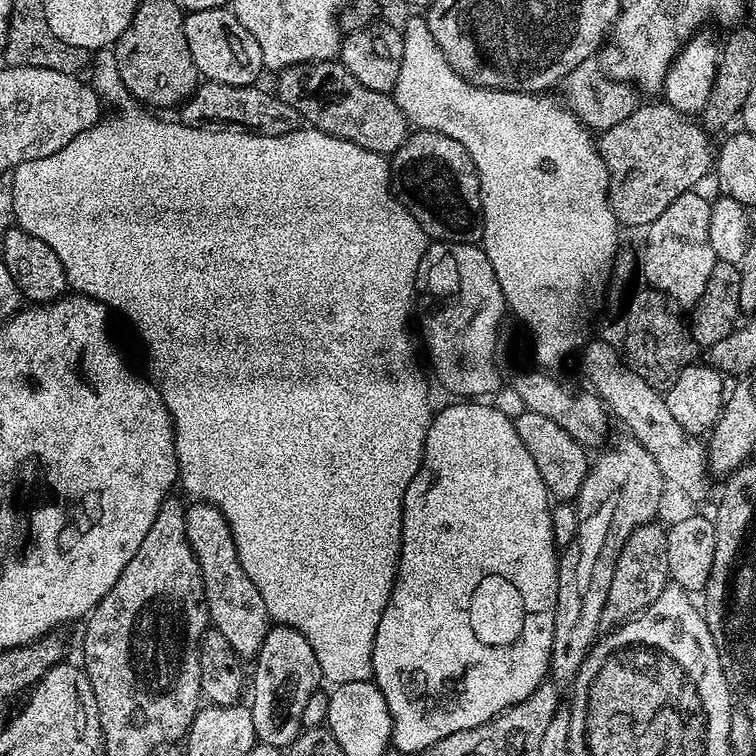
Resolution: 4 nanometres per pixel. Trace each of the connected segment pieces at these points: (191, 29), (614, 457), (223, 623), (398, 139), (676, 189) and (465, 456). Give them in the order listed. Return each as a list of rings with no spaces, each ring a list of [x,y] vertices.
[[[227,7],[188,12],[184,17],[184,33],[190,58],[194,58],[197,73],[205,81],[213,80],[226,86],[255,85],[260,72],[265,71],[262,46],[258,46],[254,34],[250,34]]]
[[[626,438],[617,444],[610,444],[595,457],[600,463],[600,494],[596,494],[600,500],[592,512],[588,512],[588,516],[582,508],[582,500],[574,500],[578,518],[574,544],[580,547],[574,562],[574,572],[594,572],[594,566],[600,558],[600,605],[603,608],[610,594],[610,582],[614,579],[614,566],[618,562],[618,554],[622,554],[622,546],[626,546],[626,538],[630,538],[638,526],[653,523],[657,519],[656,511],[660,508],[660,499],[666,489],[664,476],[658,470],[658,462],[654,462],[652,455],[639,441]]]
[[[192,502],[192,505],[189,503],[185,507],[184,517],[190,550],[194,550],[198,566],[202,570],[211,627],[218,629],[242,658],[256,657],[268,633],[270,617],[266,602],[262,602],[262,594],[258,594],[258,586],[254,586],[254,582],[246,578],[246,570],[242,570],[242,562],[238,562],[232,531],[228,528],[222,510],[218,510],[213,504]]]
[[[318,60],[310,64],[296,64],[292,68],[283,69],[276,80],[275,95],[280,97],[286,106],[294,106],[294,110],[311,127],[319,132],[330,134],[334,138],[342,138],[346,142],[354,142],[366,150],[374,150],[381,154],[397,152],[409,138],[410,125],[402,114],[395,99],[387,92],[370,90],[370,86],[362,86],[350,70],[336,60]]]
[[[666,102],[660,104],[641,103],[640,107],[630,114],[630,118],[622,118],[618,126],[603,129],[598,136],[600,157],[608,171],[608,201],[614,210],[617,225],[628,228],[647,229],[655,222],[658,214],[674,202],[682,194],[693,191],[696,183],[714,168],[714,144],[703,123],[696,124],[691,115],[674,110]]]
[[[452,402],[449,408],[435,413],[432,425],[426,434],[424,457],[418,474],[406,486],[404,509],[402,510],[402,542],[400,543],[400,565],[392,587],[392,597],[382,610],[382,622],[378,622],[378,634],[374,634],[372,651],[372,680],[382,690],[386,706],[392,719],[391,747],[400,752],[418,754],[458,730],[470,730],[490,722],[500,713],[516,704],[521,704],[534,690],[545,683],[549,675],[552,639],[558,623],[556,599],[560,596],[560,564],[556,561],[557,545],[552,529],[553,505],[548,504],[550,493],[543,482],[542,474],[534,464],[534,458],[526,450],[515,428],[515,419],[502,414],[488,402]]]

